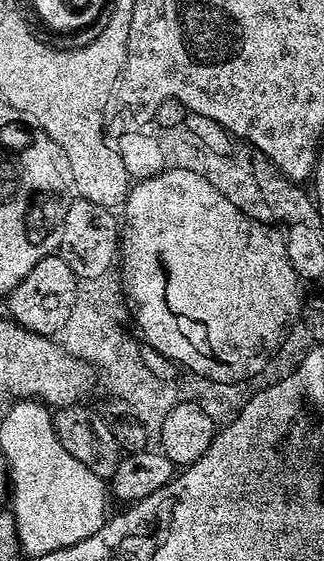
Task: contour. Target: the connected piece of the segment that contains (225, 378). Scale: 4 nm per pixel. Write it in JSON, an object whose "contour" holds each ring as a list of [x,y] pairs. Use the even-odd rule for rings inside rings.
{"contour":[[[169,169],[168,171],[158,171],[155,175],[150,175],[148,179],[138,180],[132,186],[131,190],[127,193],[127,202],[122,204],[121,207],[121,234],[119,236],[119,249],[118,258],[123,263],[123,271],[121,270],[121,282],[123,284],[123,290],[125,292],[126,302],[129,304],[129,311],[135,314],[135,323],[139,326],[139,331],[144,335],[146,346],[153,348],[157,353],[161,353],[170,359],[172,363],[178,365],[180,368],[188,367],[188,372],[194,373],[196,376],[212,379],[218,383],[238,383],[244,382],[243,378],[250,373],[251,370],[258,368],[263,362],[265,352],[271,347],[274,347],[275,339],[280,339],[283,331],[283,323],[288,323],[290,320],[290,314],[293,313],[294,306],[299,306],[299,283],[293,282],[291,276],[291,267],[287,267],[283,264],[283,251],[267,251],[267,243],[259,243],[259,235],[251,235],[251,229],[249,227],[243,227],[243,221],[235,219],[235,213],[227,211],[227,203],[219,203],[219,195],[211,195],[211,189],[209,187],[203,187],[203,179],[196,179],[196,174],[189,169]]]}

